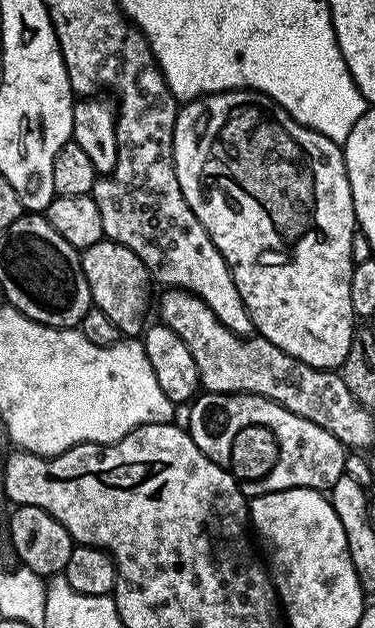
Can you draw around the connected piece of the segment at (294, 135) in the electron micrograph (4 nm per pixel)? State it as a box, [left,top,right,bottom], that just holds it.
[173,91,359,369]

